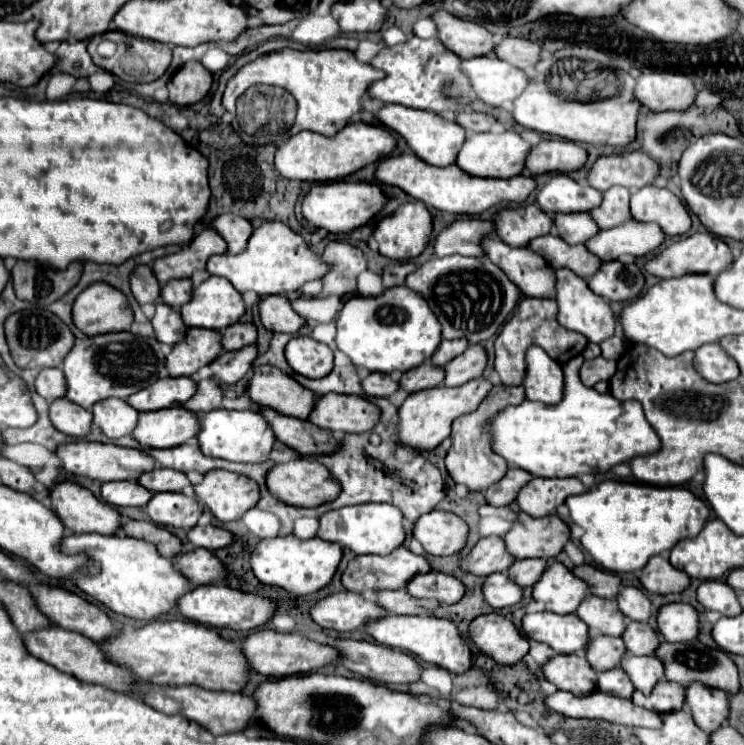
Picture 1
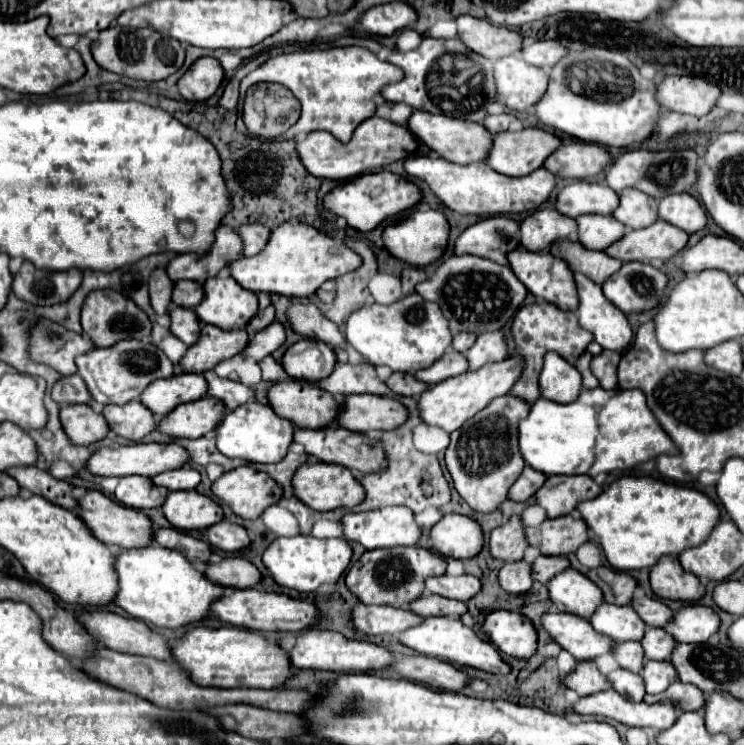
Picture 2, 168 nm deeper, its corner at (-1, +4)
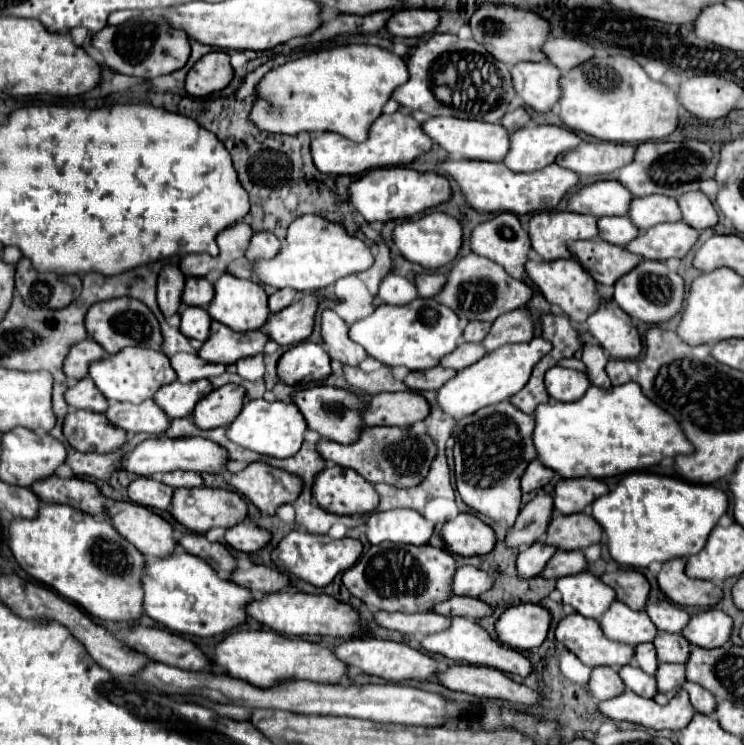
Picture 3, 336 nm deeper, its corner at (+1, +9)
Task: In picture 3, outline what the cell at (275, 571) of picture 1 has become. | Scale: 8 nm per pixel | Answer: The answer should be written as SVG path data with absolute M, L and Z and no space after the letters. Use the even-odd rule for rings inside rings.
M306 531L288 533L280 545L272 551L272 561L284 573L290 573L298 579L304 579L316 587L326 587L338 573L350 569L362 553L362 543L358 539L332 539L328 535L312 535Z

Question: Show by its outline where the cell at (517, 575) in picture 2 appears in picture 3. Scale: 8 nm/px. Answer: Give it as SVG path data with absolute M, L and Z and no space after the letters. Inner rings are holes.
M544 539L536 541L530 549L520 551L518 559L516 559L516 567L518 567L518 575L524 579L532 579L536 575L542 573L542 569L546 567L546 563L554 557L558 549L548 545Z

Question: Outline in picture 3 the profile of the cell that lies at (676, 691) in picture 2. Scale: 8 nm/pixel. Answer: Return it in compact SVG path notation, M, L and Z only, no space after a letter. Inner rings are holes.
M684 683L684 689L688 691L688 695L690 695L690 703L694 705L694 709L698 711L698 713L702 713L702 715L712 715L714 711L716 711L716 697L710 693L710 691L706 691L704 687L700 687L700 685L696 685L696 683Z

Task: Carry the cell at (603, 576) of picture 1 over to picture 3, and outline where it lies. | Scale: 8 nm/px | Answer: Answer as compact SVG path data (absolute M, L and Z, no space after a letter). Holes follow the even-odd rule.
M640 571L604 573L602 581L606 585L610 585L616 591L618 601L626 603L630 609L642 611L646 607L648 593L650 593L650 583L648 583L648 579Z

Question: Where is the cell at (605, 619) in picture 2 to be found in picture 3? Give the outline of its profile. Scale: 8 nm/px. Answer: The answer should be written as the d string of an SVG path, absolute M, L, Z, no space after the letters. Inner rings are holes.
M620 601L612 603L610 611L602 615L600 627L608 639L630 645L654 641L654 637L658 635L658 629L644 611L634 611Z

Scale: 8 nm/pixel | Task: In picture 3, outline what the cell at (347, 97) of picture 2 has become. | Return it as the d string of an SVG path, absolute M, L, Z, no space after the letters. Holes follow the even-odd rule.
M346 45L346 47L314 53L298 61L280 65L264 75L264 79L258 85L258 99L264 103L270 101L268 121L254 121L254 125L270 133L286 133L286 135L296 135L302 131L310 131L310 133L332 131L350 141L360 143L368 139L368 129L382 115L382 107L392 97L392 91L404 85L406 81L408 81L408 67L404 59L382 47Z

